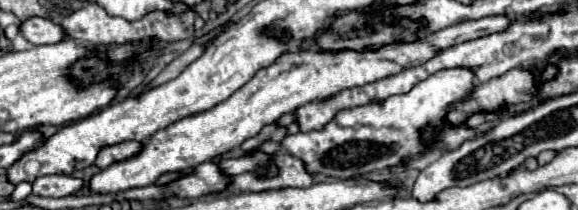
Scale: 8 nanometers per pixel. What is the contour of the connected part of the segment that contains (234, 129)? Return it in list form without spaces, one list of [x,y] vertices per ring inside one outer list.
[[[489,16],[481,20],[469,20],[433,34],[427,34],[423,38],[417,38],[415,42],[391,42],[383,44],[379,48],[365,48],[361,52],[357,50],[339,50],[339,52],[319,52],[319,50],[297,50],[297,52],[285,52],[279,56],[271,66],[261,68],[251,82],[247,82],[239,92],[235,92],[225,102],[217,104],[215,108],[199,114],[183,118],[153,136],[149,136],[141,150],[125,158],[121,162],[111,164],[111,168],[101,170],[89,180],[89,190],[93,194],[115,194],[119,190],[129,190],[137,186],[149,186],[153,184],[161,174],[165,172],[177,172],[177,170],[189,170],[203,162],[223,158],[227,152],[231,152],[235,146],[243,144],[245,140],[257,136],[267,124],[277,122],[287,112],[297,110],[303,104],[325,100],[341,90],[365,86],[389,76],[397,76],[409,68],[421,66],[427,60],[435,58],[443,50],[471,42],[477,38],[491,36],[495,32],[505,32],[513,16]]]

